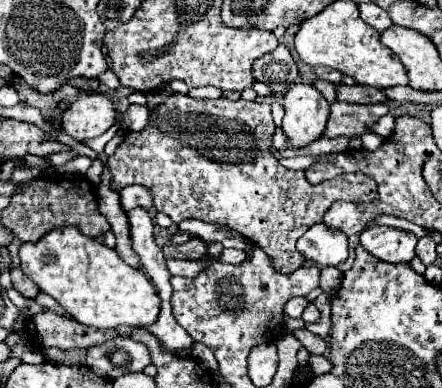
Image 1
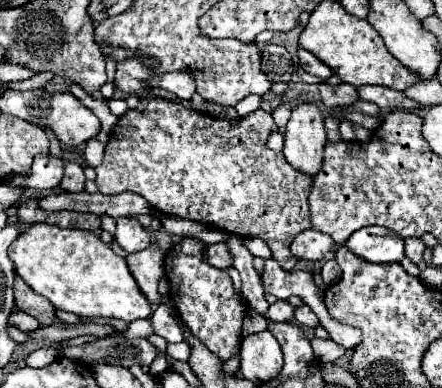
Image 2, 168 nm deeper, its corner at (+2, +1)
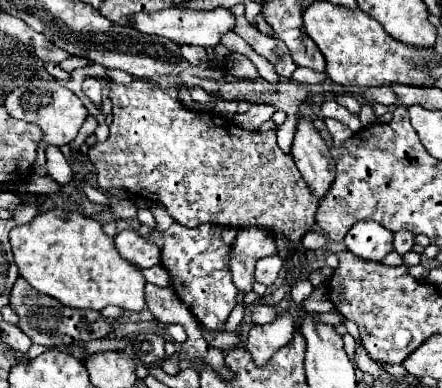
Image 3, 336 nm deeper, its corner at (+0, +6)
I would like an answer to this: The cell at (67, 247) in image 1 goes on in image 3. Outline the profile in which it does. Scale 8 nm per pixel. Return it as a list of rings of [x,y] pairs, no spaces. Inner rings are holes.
[[[55,208],[41,212],[29,224],[15,226],[11,230],[11,250],[19,276],[35,290],[57,298],[65,306],[103,310],[113,304],[135,312],[145,306],[145,276],[123,262],[113,238],[103,232],[99,222],[79,212]]]

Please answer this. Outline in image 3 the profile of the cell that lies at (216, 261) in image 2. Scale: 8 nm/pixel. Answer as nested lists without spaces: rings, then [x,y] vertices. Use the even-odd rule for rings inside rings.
[[[247,226],[237,230],[237,238],[231,248],[231,274],[241,292],[251,292],[255,284],[255,264],[263,256],[277,254],[273,234],[265,228]]]

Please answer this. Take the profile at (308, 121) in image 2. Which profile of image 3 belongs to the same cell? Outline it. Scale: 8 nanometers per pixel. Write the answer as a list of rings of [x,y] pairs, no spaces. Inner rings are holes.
[[[305,118],[297,124],[291,156],[311,194],[323,198],[335,180],[335,164],[327,144],[323,144],[315,126]]]

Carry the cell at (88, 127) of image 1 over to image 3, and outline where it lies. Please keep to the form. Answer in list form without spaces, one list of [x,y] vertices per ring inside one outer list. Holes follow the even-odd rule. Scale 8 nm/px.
[[[29,80],[23,86],[11,90],[3,102],[5,110],[9,116],[17,118],[17,120],[25,120],[31,122],[35,126],[39,126],[43,130],[43,140],[39,143],[37,156],[33,163],[31,175],[33,177],[46,175],[46,159],[45,148],[47,146],[63,146],[69,144],[71,140],[75,140],[79,128],[83,126],[85,118],[87,118],[87,108],[83,106],[83,102],[67,88],[63,88],[59,82],[47,82],[47,80]]]

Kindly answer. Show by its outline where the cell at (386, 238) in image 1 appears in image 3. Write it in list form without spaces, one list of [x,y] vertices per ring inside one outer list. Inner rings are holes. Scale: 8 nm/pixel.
[[[357,222],[345,236],[347,250],[363,260],[381,260],[385,254],[389,254],[391,248],[391,230],[381,228],[381,224],[375,222]]]

